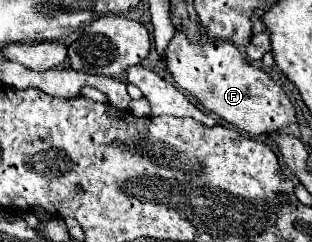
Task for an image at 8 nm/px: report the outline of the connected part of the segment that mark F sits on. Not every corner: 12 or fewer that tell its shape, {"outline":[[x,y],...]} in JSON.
{"outline":[[176,30],[166,70],[204,108],[252,136],[294,106],[232,42]]}

